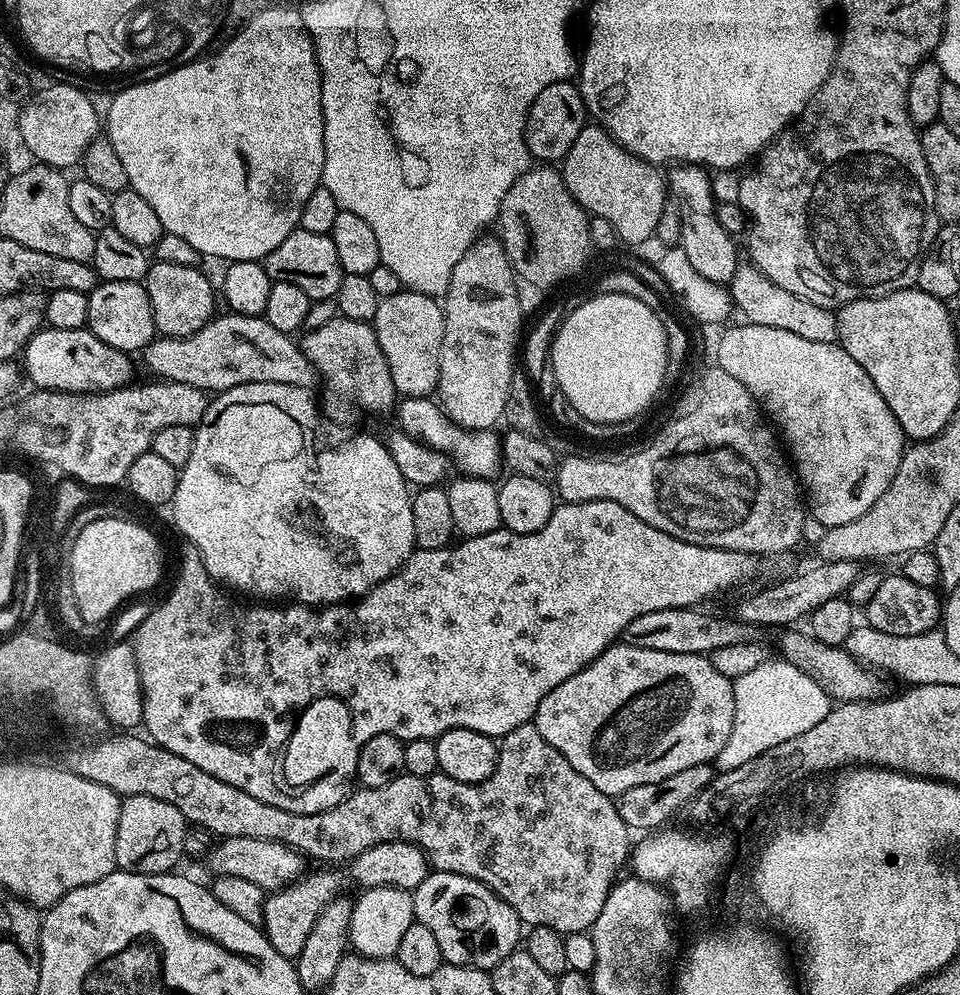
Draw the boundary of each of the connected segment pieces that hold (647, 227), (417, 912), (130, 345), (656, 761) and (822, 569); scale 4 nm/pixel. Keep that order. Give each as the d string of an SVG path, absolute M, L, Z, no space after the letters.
M585 126L578 134L578 138L574 138L574 146L570 146L562 161L564 184L573 198L580 203L589 217L606 218L606 222L614 226L617 237L628 244L644 244L656 235L658 220L664 205L670 200L665 177L662 172L660 176L660 172L661 169L657 165L647 164L637 156L631 156L609 132L605 132L599 126Z
M432 870L411 893L413 917L434 934L443 963L491 970L502 958L517 951L522 940L521 920L482 882L462 874Z
M105 280L97 283L96 287L88 293L88 322L86 327L99 340L106 342L106 346L129 354L135 354L136 351L139 353L158 336L148 291L144 289L143 283L135 280L130 282Z
M617 642L611 648L601 654L597 660L587 664L585 668L579 668L566 682L554 686L538 702L538 708L534 717L534 723L538 734L582 774L582 778L590 778L598 790L602 790L608 796L613 798L620 796L630 786L642 786L646 782L662 782L662 778L670 778L670 774L678 774L678 770L687 770L690 766L699 764L712 764L717 754L726 746L726 738L730 738L730 730L734 726L734 690L733 681L726 678L726 674L718 674L714 670L711 659L708 656L699 656L698 654L670 654L666 650L646 650L638 646L630 646L623 642Z
M854 560L816 562L813 568L808 568L797 576L788 576L785 580L780 580L777 584L772 584L769 588L746 597L736 608L735 619L742 623L752 624L757 630L763 630L763 628L780 630L785 626L795 625L795 620L803 621L818 606L822 606L822 602L830 602L830 598L835 596L844 596L850 582L854 582L861 571L861 565Z

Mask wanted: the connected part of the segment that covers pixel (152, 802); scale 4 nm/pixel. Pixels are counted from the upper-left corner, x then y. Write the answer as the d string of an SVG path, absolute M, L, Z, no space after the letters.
M125 796L120 802L118 830L114 838L114 854L117 869L125 872L141 872L156 876L159 872L172 872L180 856L185 855L184 833L186 821L170 802L162 802L149 796Z

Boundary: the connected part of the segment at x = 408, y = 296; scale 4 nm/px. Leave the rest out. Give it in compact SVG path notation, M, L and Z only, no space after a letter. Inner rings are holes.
M402 290L383 297L370 321L376 330L378 346L388 363L390 378L401 397L431 397L440 378L440 351L444 333L444 309L435 296Z

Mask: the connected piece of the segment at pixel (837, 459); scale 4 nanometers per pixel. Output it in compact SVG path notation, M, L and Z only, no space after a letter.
M739 322L728 328L716 344L715 363L726 374L738 378L746 390L766 409L767 415L774 421L775 427L784 431L783 443L788 443L787 451L792 451L791 459L797 460L794 472L806 497L806 508L827 530L834 526L846 526L854 518L862 518L878 498L892 485L894 474L900 468L900 460L906 451L906 437L898 426L898 418L890 414L890 406L878 394L874 382L846 354L839 343L809 342L790 334L790 330L774 330L774 326L758 326Z

